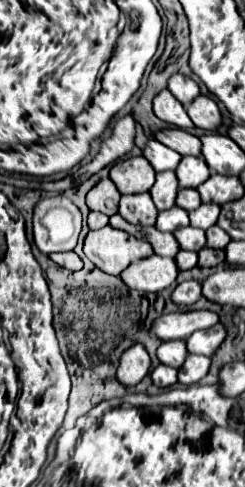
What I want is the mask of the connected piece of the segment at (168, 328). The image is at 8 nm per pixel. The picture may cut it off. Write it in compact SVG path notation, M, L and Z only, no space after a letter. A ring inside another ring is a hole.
M192 310L192 312L172 312L160 316L150 332L162 342L168 340L186 340L192 332L214 326L218 322L218 314L208 310Z

